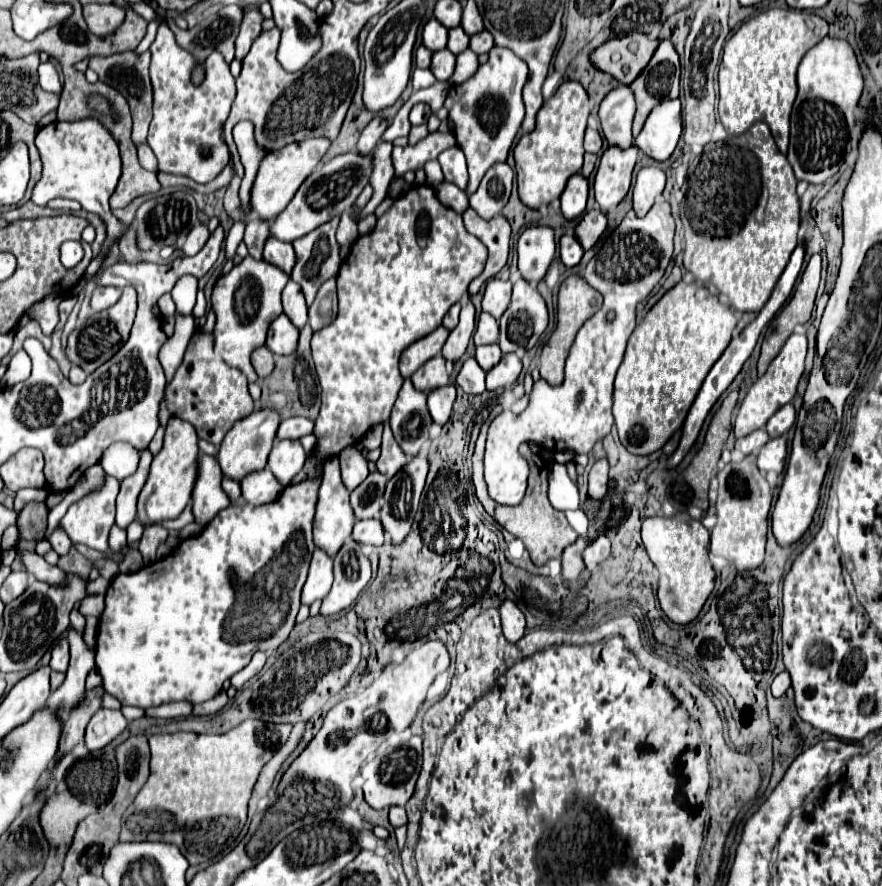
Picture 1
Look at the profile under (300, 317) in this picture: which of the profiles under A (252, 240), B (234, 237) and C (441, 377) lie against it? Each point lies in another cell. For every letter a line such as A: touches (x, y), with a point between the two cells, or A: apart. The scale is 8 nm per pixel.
A: apart
B: apart
C: apart

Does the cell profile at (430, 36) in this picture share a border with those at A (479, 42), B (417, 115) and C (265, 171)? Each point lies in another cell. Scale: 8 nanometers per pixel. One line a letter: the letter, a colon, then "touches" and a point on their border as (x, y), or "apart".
A: apart
B: apart
C: apart

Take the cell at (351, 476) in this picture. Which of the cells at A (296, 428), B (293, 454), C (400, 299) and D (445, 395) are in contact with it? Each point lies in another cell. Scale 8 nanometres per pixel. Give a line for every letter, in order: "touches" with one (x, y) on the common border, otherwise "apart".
A: apart
B: apart
C: touches (346, 447)
D: apart

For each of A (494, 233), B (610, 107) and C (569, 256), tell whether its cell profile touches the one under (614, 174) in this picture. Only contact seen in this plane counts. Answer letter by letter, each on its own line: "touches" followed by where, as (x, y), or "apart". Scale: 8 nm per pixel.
A: apart
B: touches (621, 148)
C: apart

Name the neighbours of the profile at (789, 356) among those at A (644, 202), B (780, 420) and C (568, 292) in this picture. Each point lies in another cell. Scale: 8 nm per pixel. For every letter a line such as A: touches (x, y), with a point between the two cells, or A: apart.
A: apart
B: touches (773, 414)
C: apart

